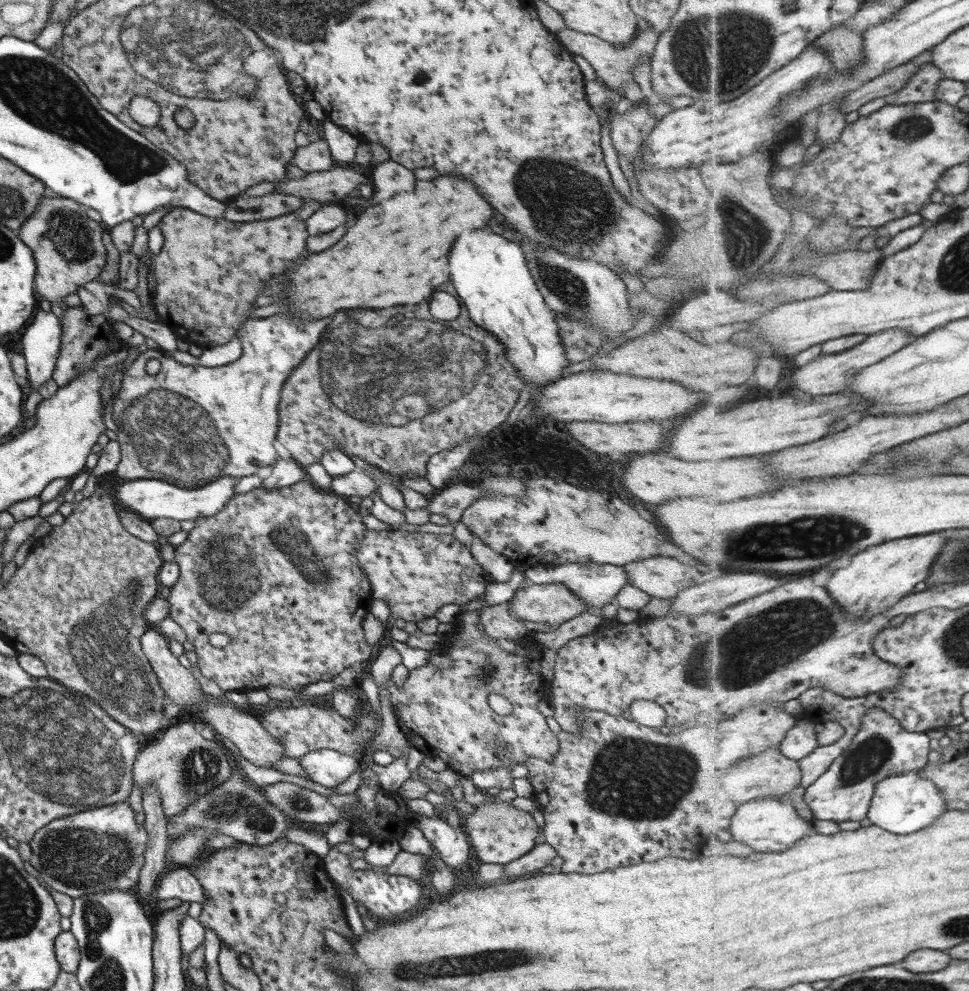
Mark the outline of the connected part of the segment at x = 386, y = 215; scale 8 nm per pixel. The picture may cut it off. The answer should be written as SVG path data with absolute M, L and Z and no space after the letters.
M438 176L434 180L418 180L414 192L402 192L366 208L340 242L320 254L310 254L290 274L292 288L288 298L284 298L292 300L288 314L326 318L342 308L418 304L432 296L450 276L448 254L462 230L442 228L486 228L492 216L494 208L466 178Z

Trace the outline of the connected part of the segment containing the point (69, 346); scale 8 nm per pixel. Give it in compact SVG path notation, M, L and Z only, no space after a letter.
M83 303L79 307L67 307L63 305L63 311L63 337L52 378L59 387L66 386L73 378L79 377L82 371L93 369L94 360L104 358L127 346L127 342L120 339L114 330L114 325L119 320L111 318L108 313L86 314Z

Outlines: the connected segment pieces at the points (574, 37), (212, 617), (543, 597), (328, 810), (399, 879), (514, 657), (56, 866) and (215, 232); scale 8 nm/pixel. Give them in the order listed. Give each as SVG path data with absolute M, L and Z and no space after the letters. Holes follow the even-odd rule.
M648 28L645 32L640 32L636 37L624 47L616 47L592 34L579 34L570 29L560 30L556 33L557 40L574 55L583 56L597 74L597 80L609 89L623 94L624 85L636 83L634 80L635 68L642 64L648 57L652 56L653 50L657 47L659 34L654 28Z
M309 480L292 484L286 488L254 488L246 494L235 494L228 505L214 516L201 517L195 520L193 530L190 530L184 543L176 548L176 564L179 567L179 577L174 586L163 591L165 599L170 603L169 618L174 620L184 630L188 642L194 646L197 654L197 665L202 674L214 680L224 692L262 690L267 686L284 686L303 690L305 686L316 682L330 682L334 676L344 672L346 668L359 667L364 660L372 658L372 645L364 638L362 622L369 612L373 598L371 584L366 573L358 566L354 551L364 538L366 526L362 524L362 515L358 514L345 497L334 492L320 490ZM222 632L230 636L231 643L224 648L216 648L210 644L210 634Z
M562 583L529 584L529 587L518 590L509 601L510 613L516 620L535 623L549 623L552 626L560 626L576 616L589 612L589 606L579 597L574 590Z
M277 782L260 788L263 795L279 808L289 820L308 824L333 824L340 810L318 792L287 782Z
M334 845L329 853L323 858L325 871L338 887L346 888L349 896L357 904L367 908L369 915L377 919L396 919L413 914L420 908L422 902L422 885L409 876L398 876L382 871L354 870L350 864L352 859L347 855L347 848L341 845Z
M484 603L479 609L466 612L462 611L460 614L459 619L461 620L461 626L456 633L451 634L451 637L455 635L457 638L456 642L452 642L451 645L446 647L443 646L442 649L440 649L440 652L445 653L450 657L450 660L452 660L452 664L450 664L448 668L440 669L428 662L428 664L424 666L419 666L418 668L409 671L408 678L406 678L404 684L401 684L401 687L399 687L391 678L389 678L387 682L387 689L388 692L390 692L389 705L393 707L393 713L395 714L399 727L405 734L405 737L411 740L414 747L420 748L420 746L422 746L422 750L428 750L428 748L430 748L430 750L442 750L444 754L442 754L442 752L430 752L430 754L432 754L432 756L440 756L440 758L444 758L444 762L448 765L448 768L452 768L457 773L465 775L466 777L476 773L476 771L492 771L492 769L496 769L496 767L508 767L510 764L522 765L527 758L542 758L542 760L551 761L554 760L554 757L558 754L559 748L557 733L553 732L548 727L544 715L542 715L536 707L541 700L540 690L542 690L542 686L545 682L544 676L541 674L541 660L543 657L543 649L546 649L546 647L543 647L535 638L531 637L531 634L534 634L535 632L530 632L522 641L518 641L523 650L525 650L525 653L512 654L503 648L498 647L496 642L485 634L483 625L480 623L480 614L482 614L482 609L486 608L486 606L489 606L489 604ZM489 694L500 694L500 696L507 698L513 706L513 711L509 715L499 715L495 710L492 710L492 707L488 704Z
M120 801L110 806L98 807L53 820L35 832L29 845L32 856L29 862L40 873L40 880L48 887L68 894L72 898L86 894L98 894L104 890L119 888L130 890L139 881L140 869L145 865L145 850L149 836L145 824L138 827L134 810L129 801Z
M176 207L162 217L162 221L159 222L158 226L162 229L162 234L165 239L163 247L160 249L160 253L154 255L154 259L149 266L149 270L151 270L156 279L156 287L154 288L153 293L150 293L151 304L159 317L158 322L166 325L173 332L175 338L179 337L180 339L188 341L189 343L194 343L202 348L206 348L212 344L225 344L231 340L231 338L235 336L240 325L251 318L251 312L253 310L252 302L254 302L261 293L266 294L271 290L271 288L267 289L264 280L276 276L276 274L285 274L286 270L292 266L292 262L302 260L302 258L306 258L306 254L308 254L306 245L309 234L305 222L298 217L298 213L296 212L284 214L278 218L241 223L226 221L223 217L210 218L187 208Z

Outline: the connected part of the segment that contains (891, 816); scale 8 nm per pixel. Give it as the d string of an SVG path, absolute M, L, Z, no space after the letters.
M906 771L890 776L878 783L869 818L874 825L881 826L894 834L912 834L932 826L950 808L941 788L931 778L924 778L920 771Z

